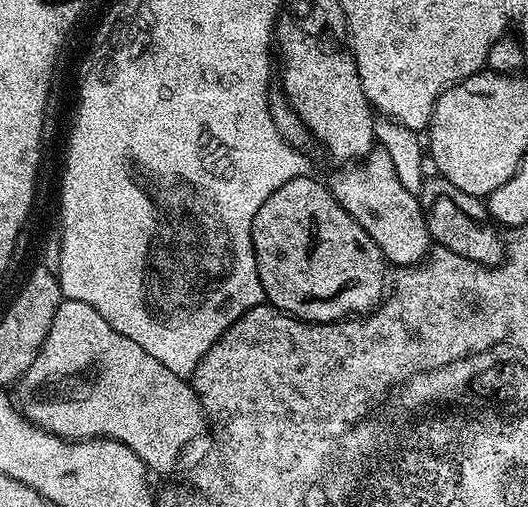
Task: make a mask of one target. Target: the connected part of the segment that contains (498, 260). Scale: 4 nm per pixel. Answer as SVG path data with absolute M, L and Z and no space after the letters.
M441 176L427 177L422 183L420 201L428 224L431 239L441 249L456 252L468 260L482 266L501 266L504 257L504 242L492 221L483 199L456 188L448 179Z

